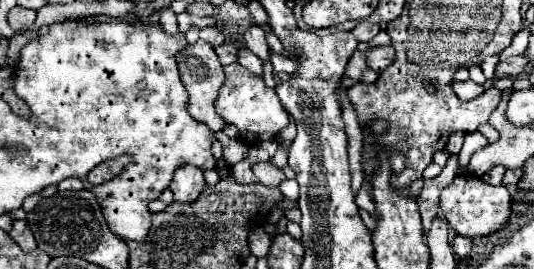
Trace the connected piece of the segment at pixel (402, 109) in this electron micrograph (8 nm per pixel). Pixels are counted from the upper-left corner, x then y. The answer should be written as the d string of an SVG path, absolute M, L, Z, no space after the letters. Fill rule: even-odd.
M396 21L390 23L388 35L392 39L392 47L396 49L396 59L394 63L380 73L376 83L356 83L354 87L348 89L350 103L356 111L360 129L364 133L364 151L362 151L362 171L366 177L372 177L372 171L376 169L376 153L380 149L396 149L404 153L406 157L406 167L400 175L394 175L390 179L390 185L398 191L406 189L410 183L414 183L418 177L422 177L422 171L432 163L432 157L436 151L444 151L448 143L448 135L454 131L462 133L472 133L478 129L478 125L488 123L490 113L498 107L502 93L500 89L492 87L478 95L472 101L460 101L454 91L452 91L452 75L456 73L454 69L414 69L410 67L410 53L406 53L406 37L396 39ZM424 79L440 79L442 85L436 87L426 87L422 81ZM372 121L386 121L388 129L382 137L370 137L366 135L366 127L370 127Z

